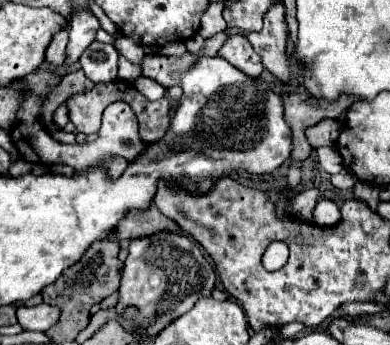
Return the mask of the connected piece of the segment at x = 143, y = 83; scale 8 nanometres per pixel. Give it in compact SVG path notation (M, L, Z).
M140 75L140 77L136 77L136 81L134 81L134 87L144 95L144 97L148 97L150 101L156 101L156 99L162 99L164 97L164 89L156 83L156 81L152 81L150 77L144 77L144 75Z

